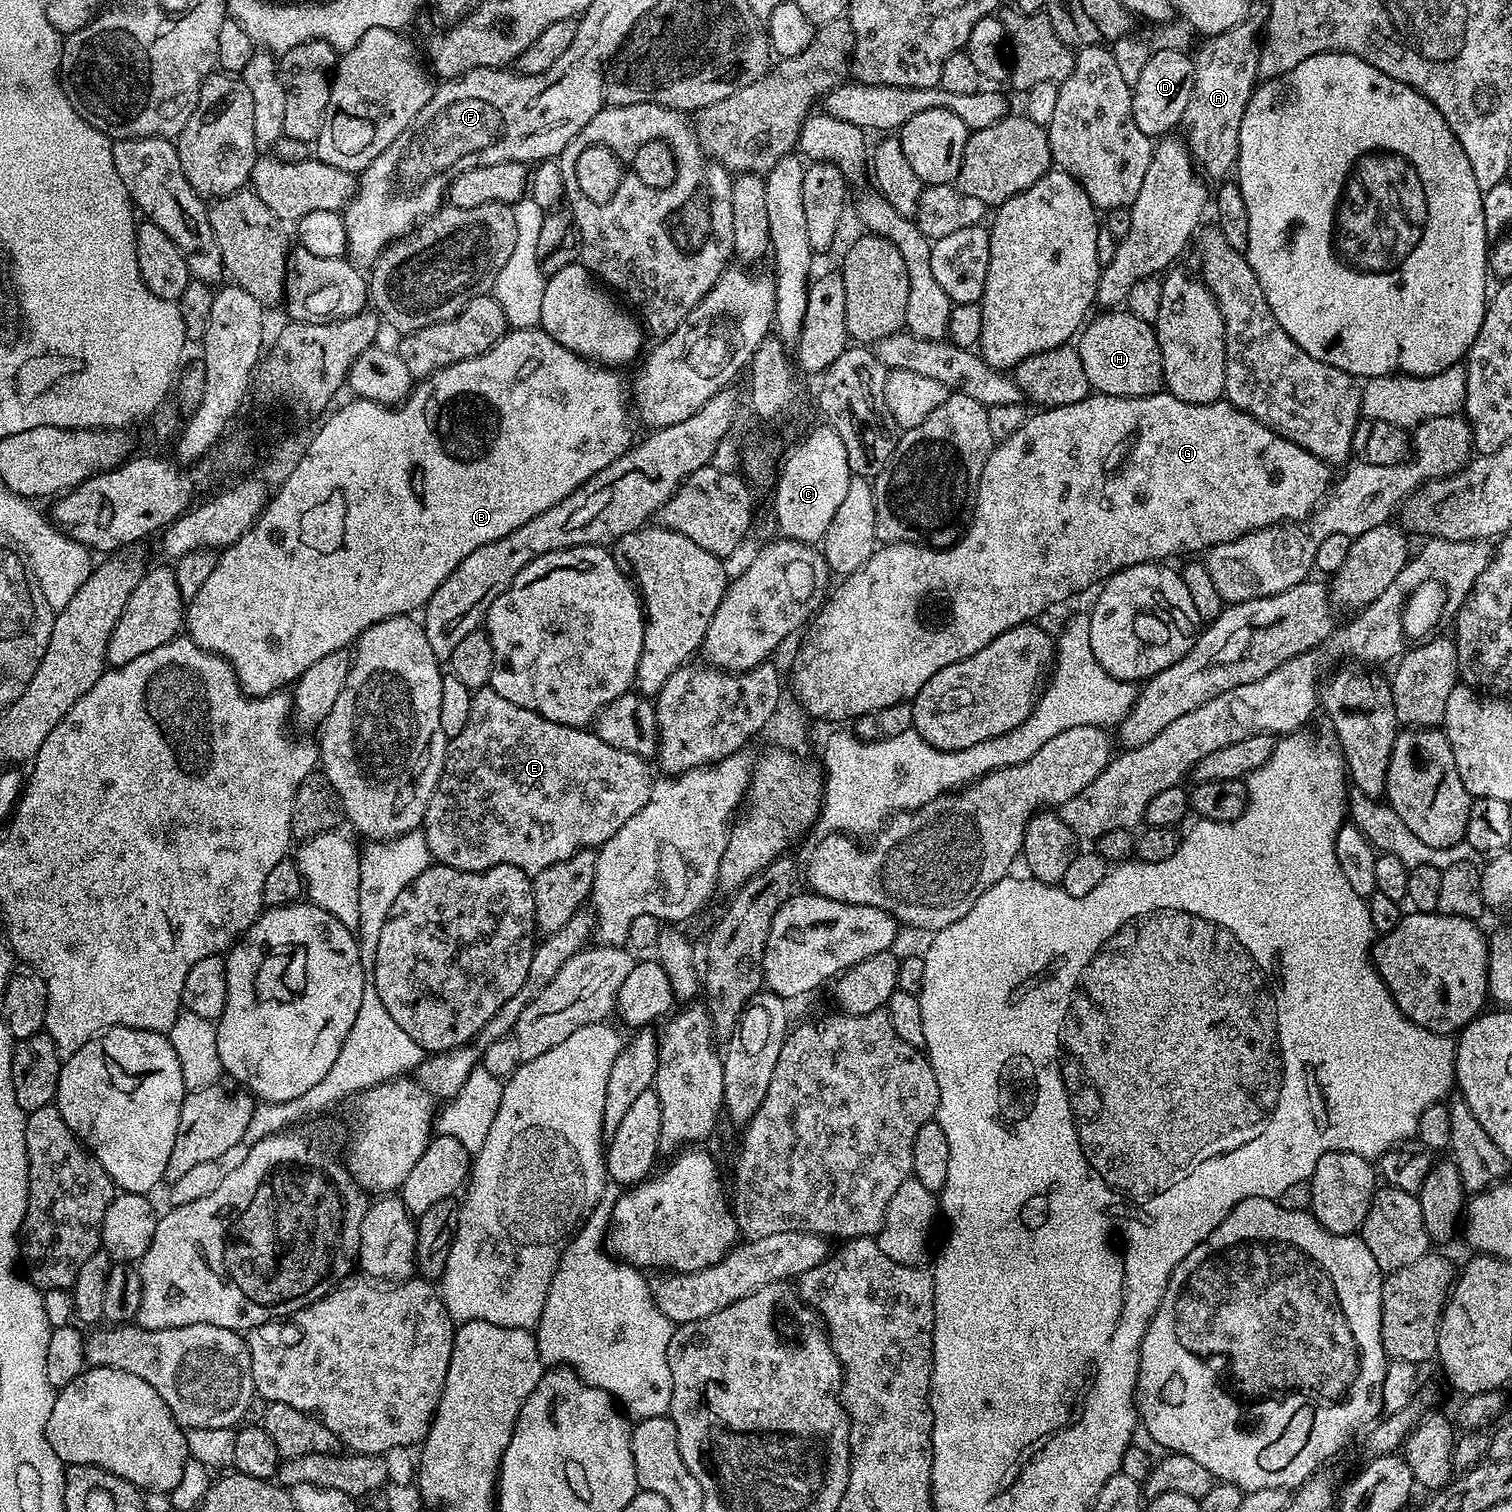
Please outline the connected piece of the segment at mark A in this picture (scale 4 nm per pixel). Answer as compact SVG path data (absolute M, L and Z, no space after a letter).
M1244 30L1223 32L1203 41L1192 62L1192 97L1184 111L1183 139L1193 161L1205 177L1224 176L1233 171L1240 155L1240 131L1242 114L1252 97L1252 89L1258 83L1258 52L1252 48L1252 40Z

